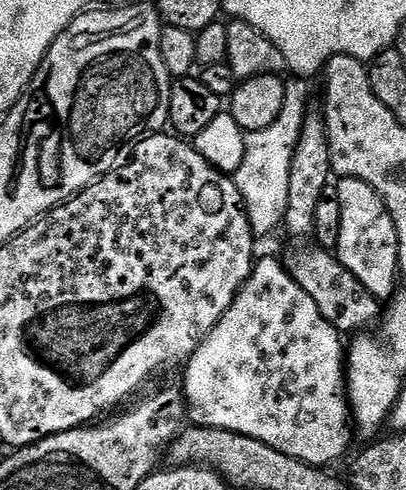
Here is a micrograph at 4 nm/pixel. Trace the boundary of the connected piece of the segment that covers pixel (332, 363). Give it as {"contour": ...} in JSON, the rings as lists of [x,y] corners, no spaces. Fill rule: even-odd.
{"contour":[[[270,257],[264,258],[263,261],[261,258],[255,264],[254,270],[250,272],[250,277],[242,284],[242,290],[236,295],[232,307],[228,307],[228,311],[218,320],[213,331],[202,340],[202,346],[190,356],[189,361],[185,362],[186,389],[184,388],[184,396],[187,418],[195,426],[204,429],[232,431],[236,435],[258,439],[268,443],[268,447],[276,447],[276,451],[284,451],[284,455],[292,455],[292,459],[303,461],[305,465],[334,467],[330,465],[336,464],[345,455],[346,448],[350,445],[351,429],[348,424],[351,412],[348,404],[348,390],[344,384],[344,345],[342,349],[341,340],[343,341],[343,338],[338,330],[333,329],[328,321],[320,315],[320,309],[316,307],[316,303],[312,303],[308,291],[304,291],[290,278],[285,264],[281,260],[273,261]]]}

